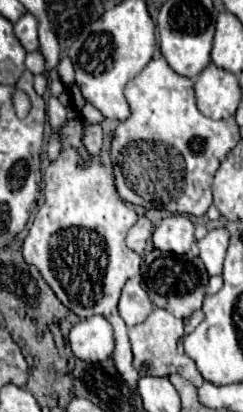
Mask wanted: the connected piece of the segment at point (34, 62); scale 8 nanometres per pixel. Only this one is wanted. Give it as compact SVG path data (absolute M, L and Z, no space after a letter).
M40 49L28 53L28 57L26 57L26 69L30 73L34 73L34 75L42 75L46 71L46 59L44 59Z

